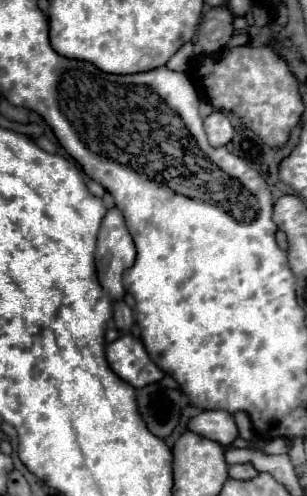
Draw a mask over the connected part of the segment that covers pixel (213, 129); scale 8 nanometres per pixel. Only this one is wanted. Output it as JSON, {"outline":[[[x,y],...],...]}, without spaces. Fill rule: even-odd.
{"outline":[[[212,111],[204,119],[204,131],[206,131],[212,147],[222,147],[222,145],[230,143],[230,139],[233,139],[234,136],[234,127],[222,111]]]}

